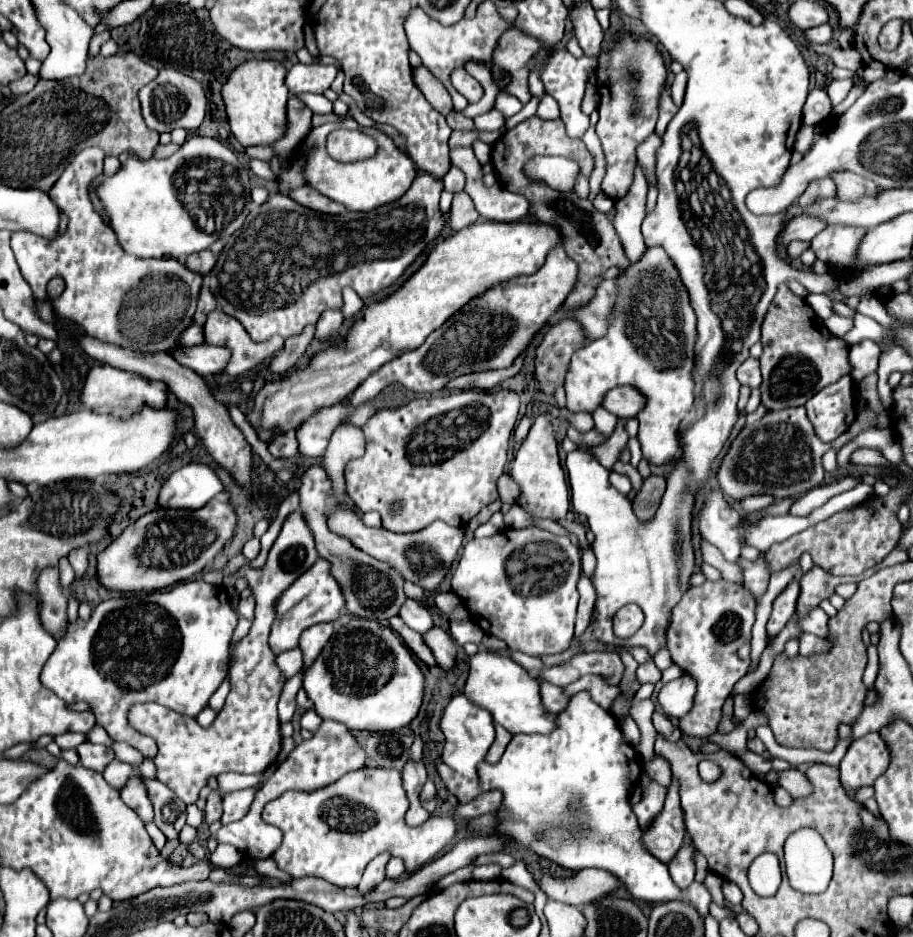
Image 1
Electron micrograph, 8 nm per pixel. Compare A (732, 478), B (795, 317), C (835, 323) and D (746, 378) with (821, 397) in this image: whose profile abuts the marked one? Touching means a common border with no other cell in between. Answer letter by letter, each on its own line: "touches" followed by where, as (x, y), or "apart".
A: touches (817, 435)
B: touches (825, 387)
C: apart
D: apart

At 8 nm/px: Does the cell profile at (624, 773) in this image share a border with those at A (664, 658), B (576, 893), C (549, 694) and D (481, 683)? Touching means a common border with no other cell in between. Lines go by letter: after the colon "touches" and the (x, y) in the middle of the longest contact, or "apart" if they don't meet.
A: apart
B: touches (603, 870)
C: touches (565, 706)
D: touches (538, 732)

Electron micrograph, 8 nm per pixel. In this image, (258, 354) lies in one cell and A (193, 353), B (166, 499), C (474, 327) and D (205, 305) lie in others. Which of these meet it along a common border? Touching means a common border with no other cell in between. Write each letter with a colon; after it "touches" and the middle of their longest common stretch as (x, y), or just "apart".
A: touches (223, 346)
B: apart
C: apart
D: touches (206, 317)

